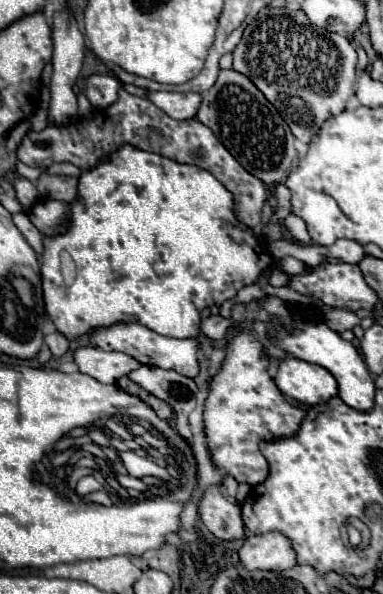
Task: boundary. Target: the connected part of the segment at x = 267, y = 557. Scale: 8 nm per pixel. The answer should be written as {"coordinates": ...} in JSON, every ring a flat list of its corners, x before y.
{"coordinates":[[279,530,249,536,239,550,239,558,247,570,287,570,297,566,293,542]]}

